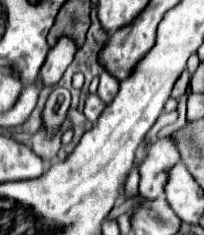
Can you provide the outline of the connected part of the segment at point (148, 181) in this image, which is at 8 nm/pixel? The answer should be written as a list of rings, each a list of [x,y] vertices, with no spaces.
[[[162,138],[148,148],[148,156],[138,166],[140,172],[140,196],[154,200],[164,194],[162,186],[166,184],[166,170],[180,160],[178,150],[170,138]]]

